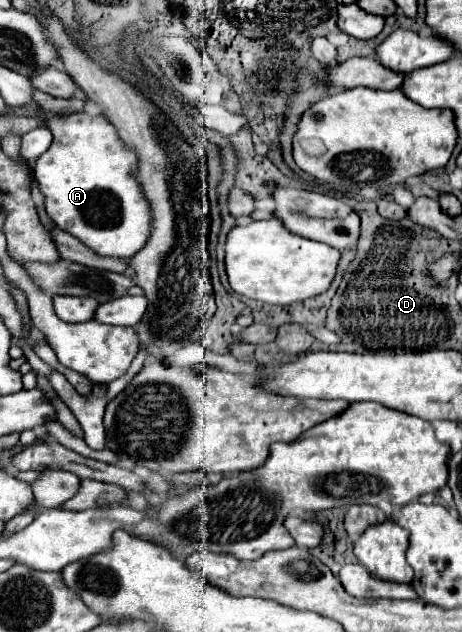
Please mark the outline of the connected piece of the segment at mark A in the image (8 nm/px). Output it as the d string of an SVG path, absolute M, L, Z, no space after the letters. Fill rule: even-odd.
M35 102L25 107L29 111L29 117L45 122L51 129L51 133L55 135L49 151L45 151L37 159L37 167L35 167L37 183L41 187L41 193L45 195L45 209L47 209L47 215L53 219L53 223L61 231L67 231L73 237L77 237L83 245L87 245L97 255L129 259L137 251L141 251L145 241L149 241L151 237L153 215L151 215L151 205L141 189L141 183L137 181L137 173L135 173L137 155L121 141L121 137L117 135L117 129L103 115L89 117L87 113L73 113L67 117L47 119L35 113L39 109Z

